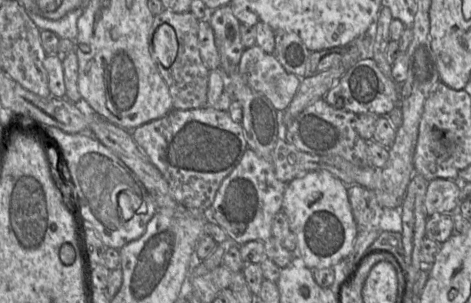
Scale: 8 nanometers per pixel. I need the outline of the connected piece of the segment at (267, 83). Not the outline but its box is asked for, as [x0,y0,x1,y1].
[237,45,301,112]

